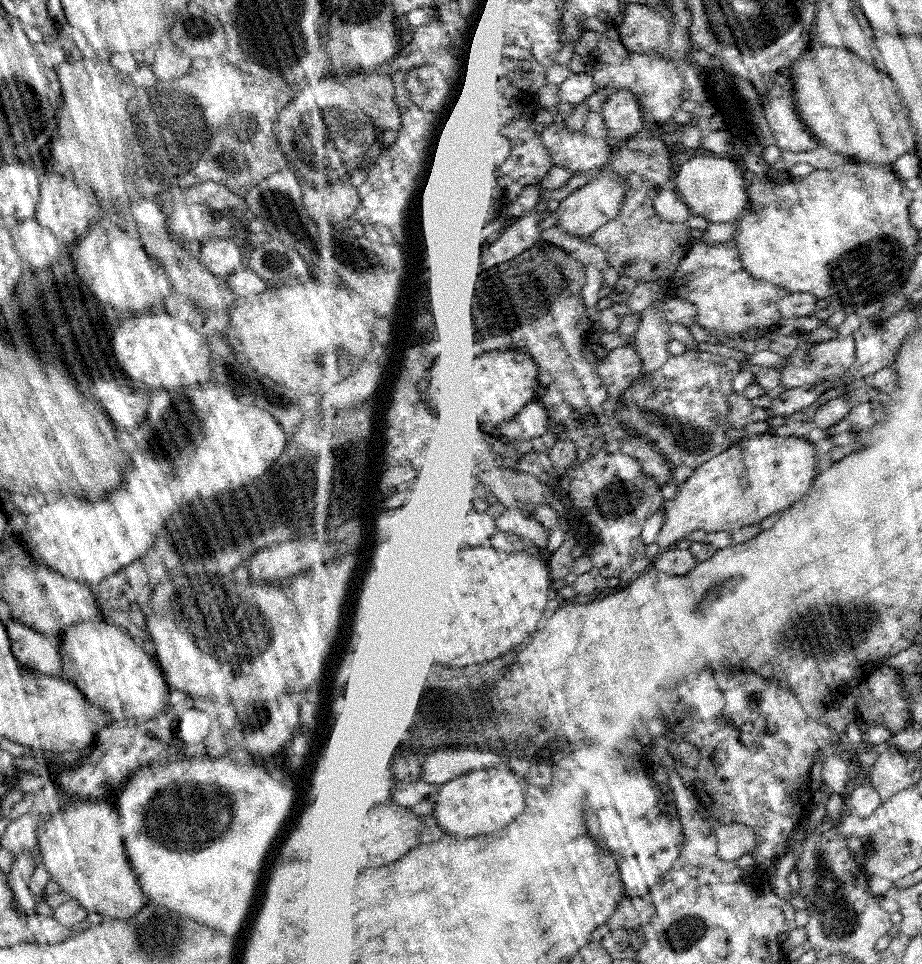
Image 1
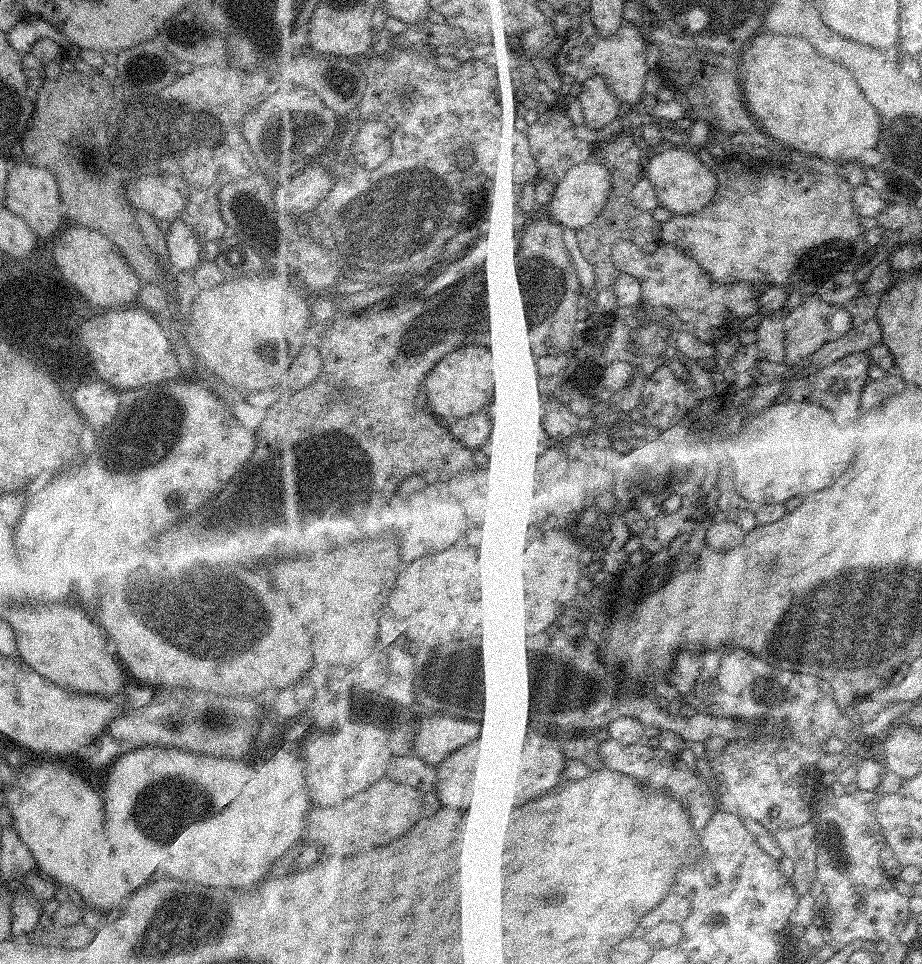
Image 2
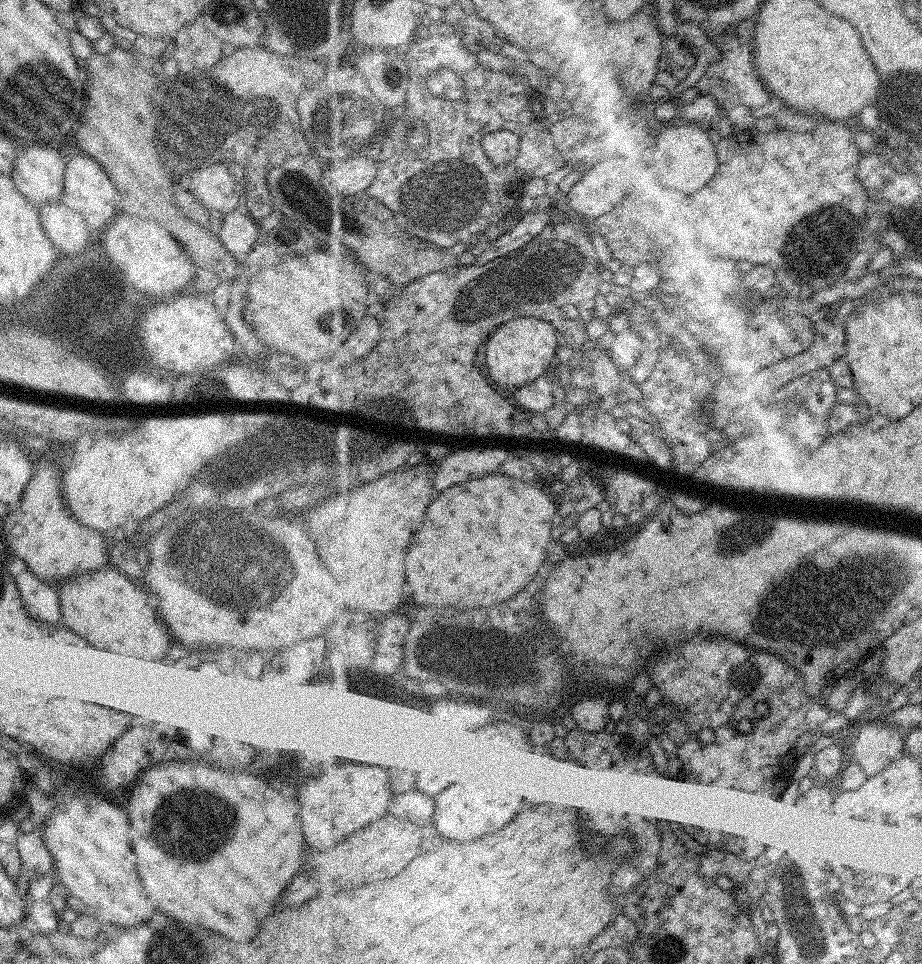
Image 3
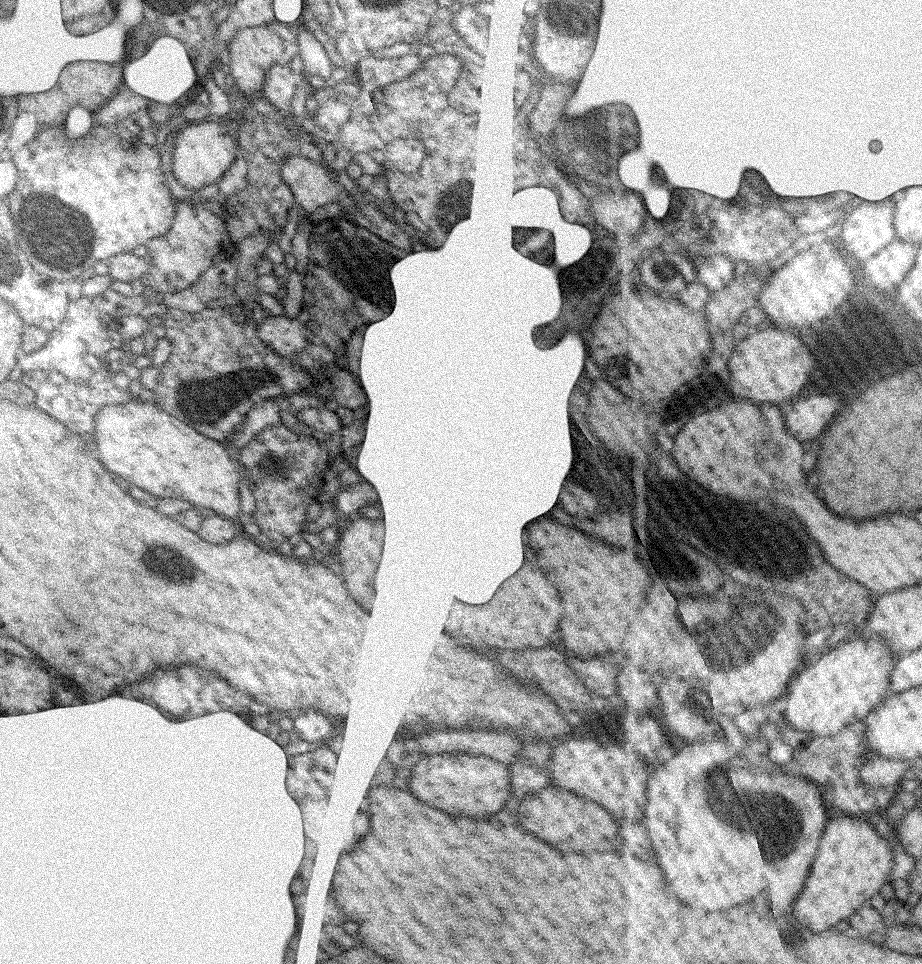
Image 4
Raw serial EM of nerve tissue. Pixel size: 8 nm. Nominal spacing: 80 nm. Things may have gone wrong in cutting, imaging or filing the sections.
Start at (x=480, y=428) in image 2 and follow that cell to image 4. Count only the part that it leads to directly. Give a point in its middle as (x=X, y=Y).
(x=216, y=371)

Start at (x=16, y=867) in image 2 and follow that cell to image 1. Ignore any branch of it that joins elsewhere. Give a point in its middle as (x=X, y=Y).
(x=19, y=839)

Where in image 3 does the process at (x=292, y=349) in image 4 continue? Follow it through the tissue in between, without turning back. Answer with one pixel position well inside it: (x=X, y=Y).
(x=629, y=346)

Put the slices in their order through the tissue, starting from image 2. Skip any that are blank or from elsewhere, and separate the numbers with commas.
2, 3, 1, 4

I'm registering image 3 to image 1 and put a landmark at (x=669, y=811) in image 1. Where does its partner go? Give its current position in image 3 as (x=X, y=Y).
(x=649, y=830)

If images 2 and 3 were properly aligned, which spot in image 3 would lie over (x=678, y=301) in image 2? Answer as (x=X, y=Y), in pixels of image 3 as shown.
(x=694, y=287)

